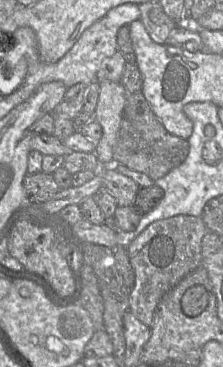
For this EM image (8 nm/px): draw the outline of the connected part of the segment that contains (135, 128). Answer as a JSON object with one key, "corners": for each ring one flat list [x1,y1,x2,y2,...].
{"corners":[[142,91,127,95,113,152,114,164,123,164,155,181,182,164,186,160,189,151,188,140,173,135,166,130,152,111]]}

